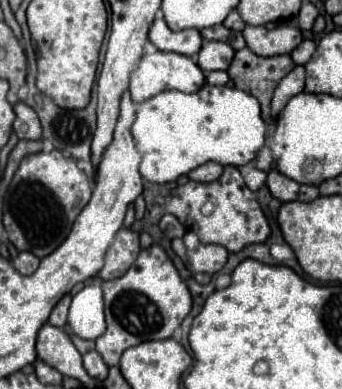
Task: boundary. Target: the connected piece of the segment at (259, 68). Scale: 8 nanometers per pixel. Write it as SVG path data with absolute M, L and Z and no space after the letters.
M245 47L235 53L235 59L233 59L227 73L233 79L237 89L247 91L247 93L255 95L255 99L259 99L261 109L263 109L263 117L267 119L273 91L279 85L279 81L293 67L295 67L295 63L289 55L259 57L249 47Z

